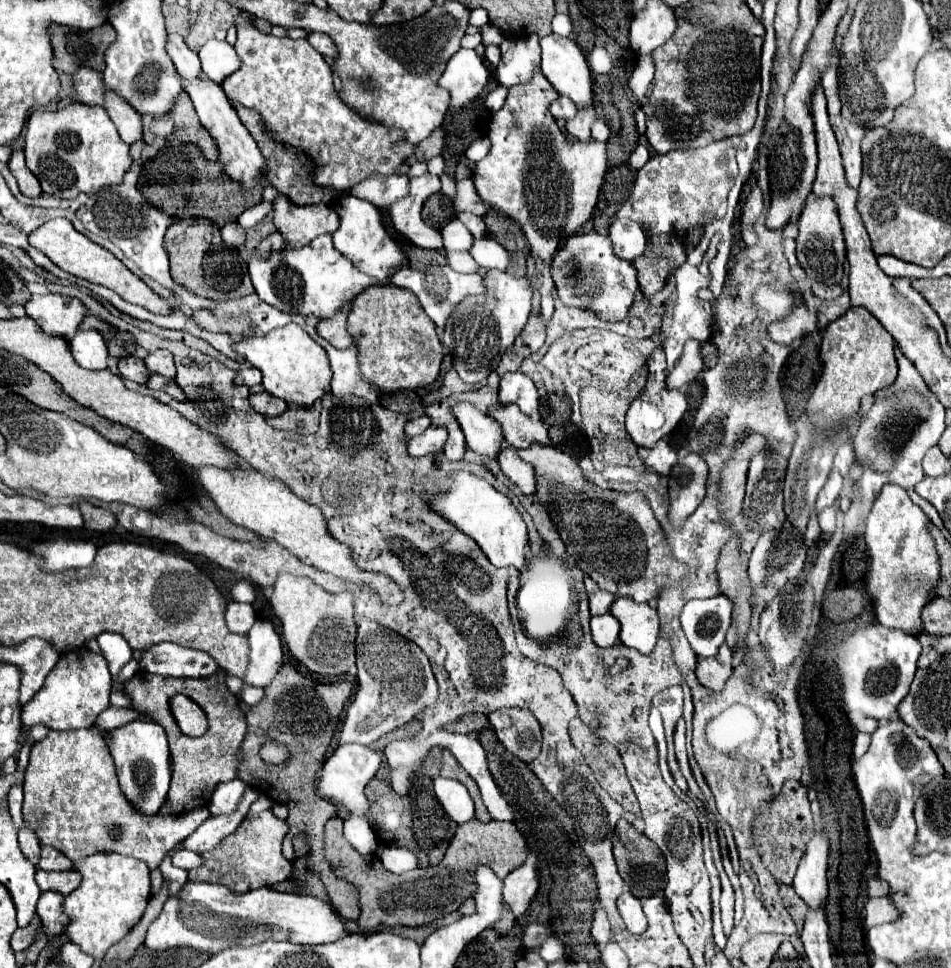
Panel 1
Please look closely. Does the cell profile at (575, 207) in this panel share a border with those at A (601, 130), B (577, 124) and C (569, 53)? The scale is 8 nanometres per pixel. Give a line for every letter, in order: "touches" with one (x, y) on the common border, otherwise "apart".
A: touches (599, 140)
B: touches (580, 140)
C: touches (548, 80)

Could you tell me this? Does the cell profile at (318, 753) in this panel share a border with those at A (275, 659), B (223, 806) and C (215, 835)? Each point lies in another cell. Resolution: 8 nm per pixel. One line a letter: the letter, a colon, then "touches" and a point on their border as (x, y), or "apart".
A: touches (273, 677)
B: touches (241, 780)
C: touches (254, 788)

